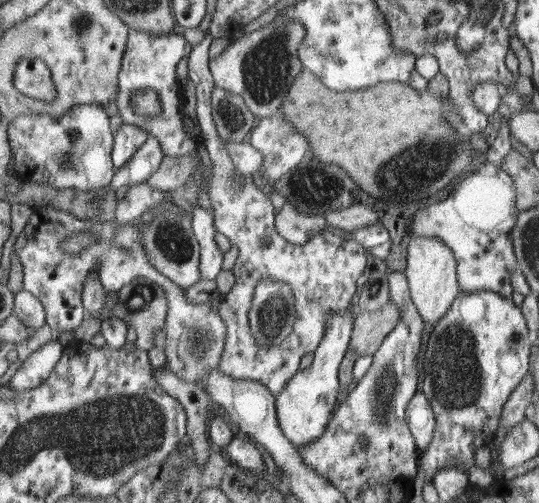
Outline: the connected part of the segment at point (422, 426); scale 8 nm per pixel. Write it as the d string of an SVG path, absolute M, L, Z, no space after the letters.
M419 393L415 396L415 401L411 401L411 411L406 412L409 420L411 433L414 434L415 444L418 445L418 451L422 454L427 451L433 432L435 432L435 417L427 396Z

